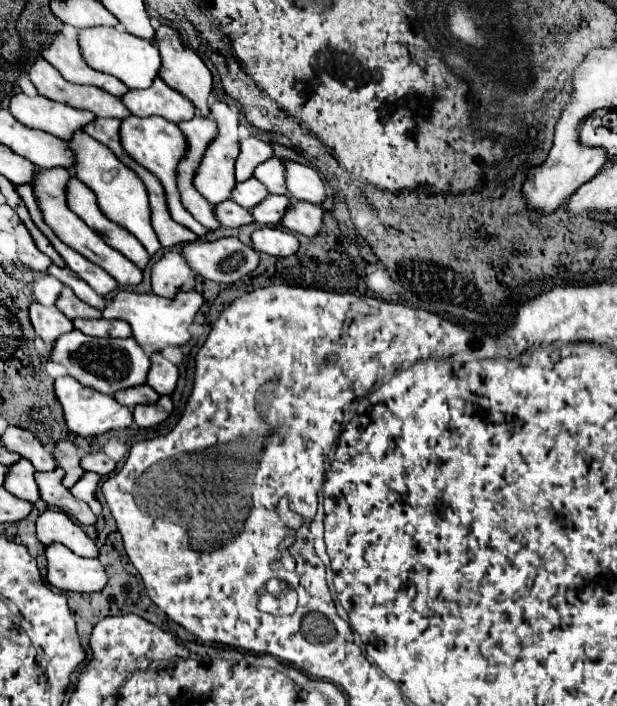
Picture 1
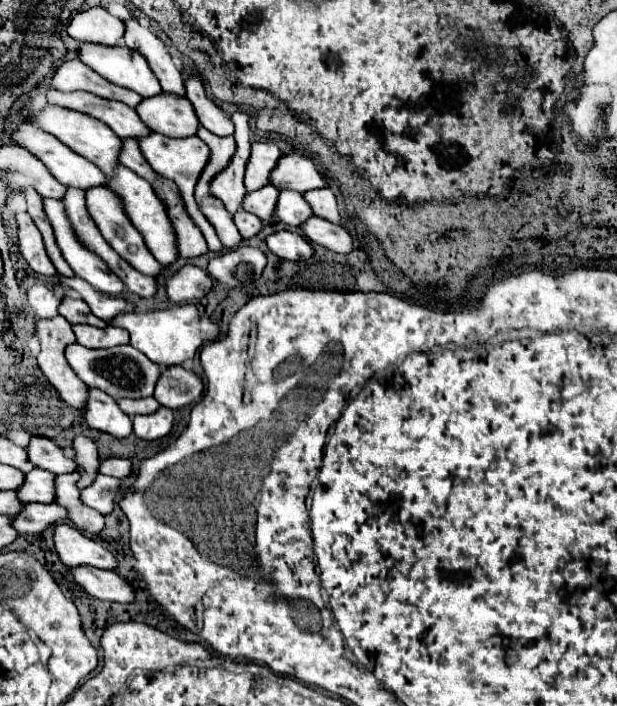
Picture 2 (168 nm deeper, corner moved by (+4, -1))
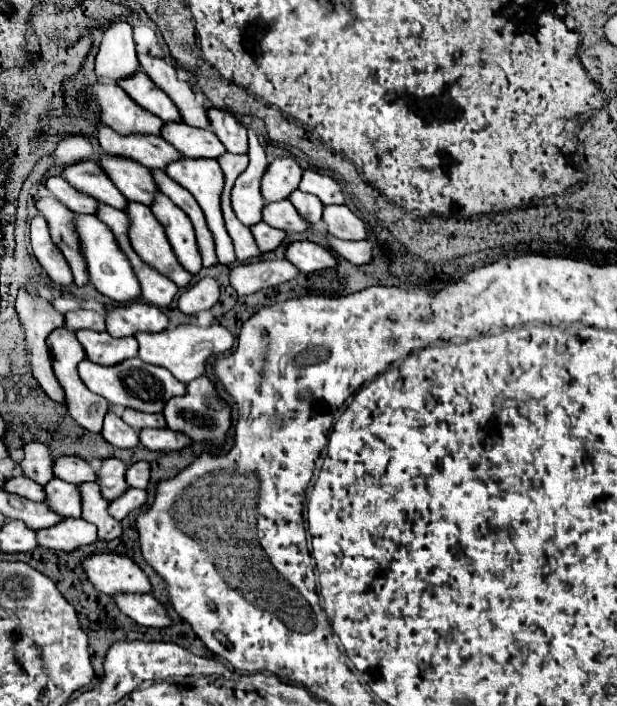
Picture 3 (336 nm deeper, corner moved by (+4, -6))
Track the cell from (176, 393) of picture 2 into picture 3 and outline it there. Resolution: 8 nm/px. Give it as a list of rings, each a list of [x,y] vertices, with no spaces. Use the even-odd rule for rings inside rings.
[[[198,377],[192,383],[186,383],[186,393],[180,397],[168,399],[164,405],[164,417],[168,427],[174,431],[184,431],[194,441],[208,441],[216,447],[222,447],[224,435],[230,429],[230,407],[216,395],[214,385],[208,381],[208,377]]]

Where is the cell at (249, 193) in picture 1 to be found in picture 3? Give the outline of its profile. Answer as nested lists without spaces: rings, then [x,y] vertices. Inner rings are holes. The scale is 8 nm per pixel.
[[[288,199],[276,201],[276,203],[266,203],[262,211],[262,221],[266,221],[270,227],[282,229],[286,233],[290,231],[306,231],[310,225],[296,213],[294,205]]]

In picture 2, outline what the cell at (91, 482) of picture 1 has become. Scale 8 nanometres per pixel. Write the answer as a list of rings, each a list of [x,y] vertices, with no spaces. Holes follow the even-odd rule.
[[[98,474],[94,484],[82,490],[82,500],[84,500],[84,504],[92,506],[100,514],[110,514],[118,500],[120,486],[122,486],[120,478]]]

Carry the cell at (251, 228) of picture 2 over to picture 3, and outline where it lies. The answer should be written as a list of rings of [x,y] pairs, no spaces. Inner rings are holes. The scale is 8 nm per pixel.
[[[264,221],[252,225],[250,231],[252,231],[252,235],[254,235],[254,239],[256,239],[256,245],[258,245],[258,249],[260,249],[262,253],[276,249],[276,247],[282,243],[284,235],[286,235],[286,233],[280,231],[280,229],[268,227],[268,223],[264,223]]]

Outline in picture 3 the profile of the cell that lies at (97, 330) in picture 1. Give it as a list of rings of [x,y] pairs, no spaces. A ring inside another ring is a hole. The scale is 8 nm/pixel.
[[[90,329],[76,331],[76,337],[84,347],[86,357],[100,365],[116,365],[124,359],[136,357],[138,353],[138,343],[134,337],[116,339],[108,333],[96,333]]]

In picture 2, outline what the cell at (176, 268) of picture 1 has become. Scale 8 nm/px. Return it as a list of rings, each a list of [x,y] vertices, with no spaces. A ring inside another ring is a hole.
[[[184,266],[166,282],[166,292],[172,302],[192,302],[212,290],[212,278],[198,266]]]

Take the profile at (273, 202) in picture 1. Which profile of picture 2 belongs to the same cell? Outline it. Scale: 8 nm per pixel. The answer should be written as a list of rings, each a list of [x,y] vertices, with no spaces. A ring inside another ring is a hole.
[[[282,190],[280,192],[276,220],[282,220],[288,226],[300,226],[312,214],[314,214],[312,206],[306,202],[302,192],[294,192],[294,190]]]

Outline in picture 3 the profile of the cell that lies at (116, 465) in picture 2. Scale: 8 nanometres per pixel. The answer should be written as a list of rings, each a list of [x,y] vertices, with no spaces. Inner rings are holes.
[[[138,461],[132,463],[126,471],[126,483],[128,487],[138,487],[138,489],[146,489],[148,487],[148,477],[150,477],[150,465],[146,461]]]

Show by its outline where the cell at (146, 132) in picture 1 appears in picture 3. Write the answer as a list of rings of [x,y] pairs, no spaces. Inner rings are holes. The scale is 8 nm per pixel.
[[[180,157],[176,163],[168,163],[166,175],[172,177],[176,183],[180,183],[184,189],[188,189],[192,193],[192,197],[198,201],[198,205],[200,205],[200,209],[202,209],[202,213],[206,217],[208,229],[212,231],[212,237],[214,237],[214,243],[216,243],[218,263],[222,263],[222,265],[234,263],[236,255],[234,255],[232,239],[228,237],[226,229],[224,229],[224,219],[222,219],[222,211],[220,211],[220,193],[222,193],[222,187],[224,187],[224,175],[222,175],[222,169],[220,169],[218,161],[216,159],[188,159],[188,157]]]

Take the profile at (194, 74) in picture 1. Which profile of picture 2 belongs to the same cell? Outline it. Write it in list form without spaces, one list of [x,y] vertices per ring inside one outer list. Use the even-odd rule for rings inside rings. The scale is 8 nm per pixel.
[[[196,76],[186,78],[186,96],[192,102],[196,116],[204,128],[214,132],[216,136],[232,136],[234,134],[234,124],[228,112],[218,108],[204,92],[202,80]]]

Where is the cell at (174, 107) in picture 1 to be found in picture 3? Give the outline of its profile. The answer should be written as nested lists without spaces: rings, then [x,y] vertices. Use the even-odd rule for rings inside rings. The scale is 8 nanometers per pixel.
[[[164,123],[164,135],[186,157],[218,159],[226,149],[210,129],[188,127],[186,123]]]

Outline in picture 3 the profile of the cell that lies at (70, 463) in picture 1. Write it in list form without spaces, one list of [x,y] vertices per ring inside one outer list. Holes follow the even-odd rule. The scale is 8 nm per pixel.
[[[102,459],[102,467],[98,471],[98,479],[96,483],[100,485],[100,493],[104,495],[104,499],[114,499],[116,495],[122,495],[128,485],[124,481],[124,471],[126,471],[126,463],[120,459]]]

